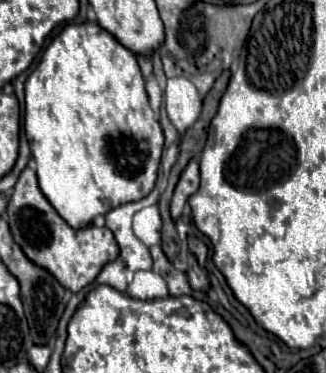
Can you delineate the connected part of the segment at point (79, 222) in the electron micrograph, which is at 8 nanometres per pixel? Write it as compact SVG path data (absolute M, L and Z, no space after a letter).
M85 21L81 25L65 25L47 45L47 49L43 51L43 57L37 65L37 69L27 77L25 81L25 133L27 133L27 141L31 145L31 155L37 163L37 179L41 185L41 191L45 193L47 201L57 209L57 213L73 227L85 227L89 225L97 215L105 215L109 209L115 209L117 205L129 203L129 201L137 201L145 195L149 195L149 191L155 187L157 181L157 171L159 171L159 159L163 153L163 129L159 125L159 121L153 115L153 109L149 105L149 97L145 91L145 81L141 75L141 69L137 65L135 53L125 49L109 31L101 29L101 25L97 21Z

